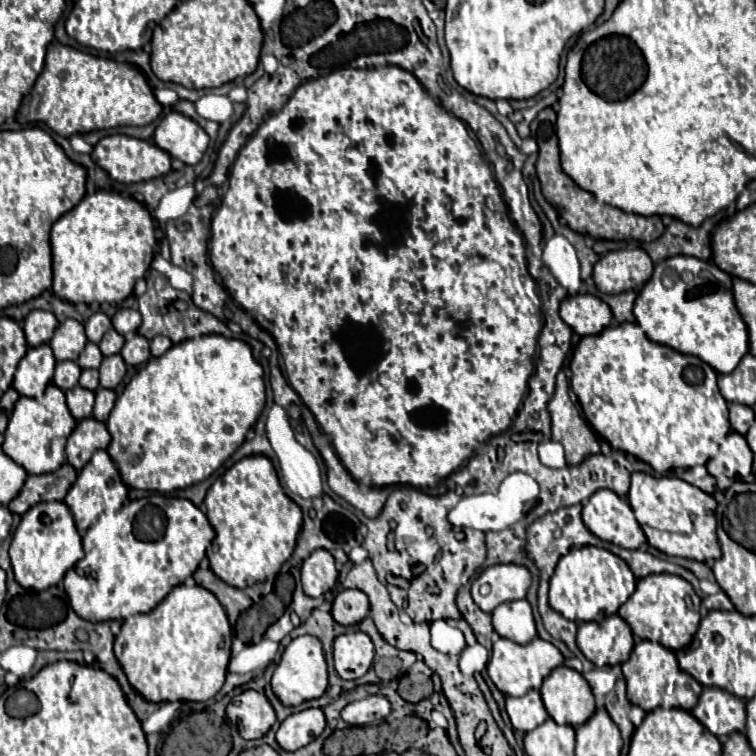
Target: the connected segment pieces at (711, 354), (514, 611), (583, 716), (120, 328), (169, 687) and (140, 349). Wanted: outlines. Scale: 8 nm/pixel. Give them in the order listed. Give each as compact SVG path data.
M671 256L659 262L651 280L639 290L633 314L649 340L697 356L719 374L731 374L749 352L747 326L733 302L731 276L695 256Z
M527 600L501 604L493 610L493 628L501 638L517 644L527 644L537 636L533 612Z
M555 668L541 686L549 716L563 726L581 726L595 712L595 698L587 680L573 668Z
M121 308L117 310L117 314L111 318L113 322L113 328L119 332L119 334L129 334L129 332L135 332L139 326L141 326L141 314L137 310L131 310L131 308Z
M177 586L155 610L127 618L115 638L115 656L129 680L129 684L149 702L205 702L213 698L227 674L231 652L231 626L219 600L201 586Z
M139 334L127 336L125 346L123 346L123 350L121 350L121 356L123 356L125 364L129 364L129 366L145 364L145 362L151 358L151 352L149 352L149 340L143 338L143 336L139 336Z

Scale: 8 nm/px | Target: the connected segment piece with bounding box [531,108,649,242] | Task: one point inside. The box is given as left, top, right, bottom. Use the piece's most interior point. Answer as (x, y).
(583, 214)

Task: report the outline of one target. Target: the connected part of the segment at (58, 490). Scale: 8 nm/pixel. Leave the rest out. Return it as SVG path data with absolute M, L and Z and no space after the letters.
M63 464L63 468L57 468L57 472L51 472L51 474L29 476L21 494L13 502L9 502L9 510L23 514L25 510L29 510L31 504L35 504L37 498L39 502L63 500L67 490L75 482L75 478L77 478L77 472L69 464Z

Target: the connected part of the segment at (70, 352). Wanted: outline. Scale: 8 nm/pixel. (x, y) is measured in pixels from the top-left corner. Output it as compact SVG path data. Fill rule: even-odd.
M65 320L57 326L53 340L49 342L57 360L77 360L87 344L87 336L83 326L77 320Z

